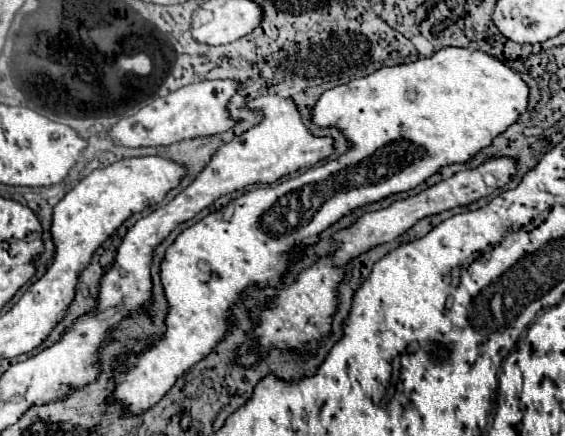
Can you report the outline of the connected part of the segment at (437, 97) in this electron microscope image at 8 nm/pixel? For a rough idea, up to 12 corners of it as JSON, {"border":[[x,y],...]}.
{"border":[[445,47],[325,91],[355,147],[233,199],[161,263],[167,333],[113,397],[153,407],[245,289],[355,209],[469,163],[527,111]]}

